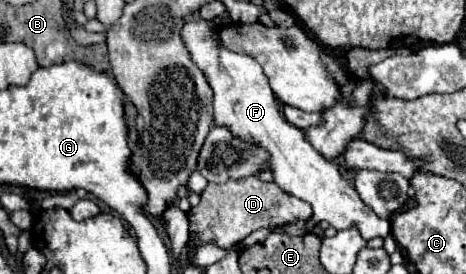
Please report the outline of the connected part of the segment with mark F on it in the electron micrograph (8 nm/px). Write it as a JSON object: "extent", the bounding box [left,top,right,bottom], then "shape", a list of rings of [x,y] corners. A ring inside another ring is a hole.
{"extent":[182,21,390,241],"shape":[[[190,21],[182,29],[182,39],[186,49],[192,55],[192,61],[206,73],[208,83],[214,91],[214,121],[216,125],[226,125],[234,135],[246,139],[248,143],[256,143],[270,151],[270,169],[276,185],[310,203],[314,209],[314,221],[328,221],[336,231],[356,227],[362,239],[370,241],[374,237],[386,239],[390,235],[390,219],[378,217],[366,203],[362,203],[358,191],[346,181],[338,165],[326,161],[314,147],[304,139],[302,131],[290,125],[278,107],[274,93],[270,91],[268,79],[262,73],[262,67],[248,55],[230,53],[214,39],[216,25],[212,21]]]}

